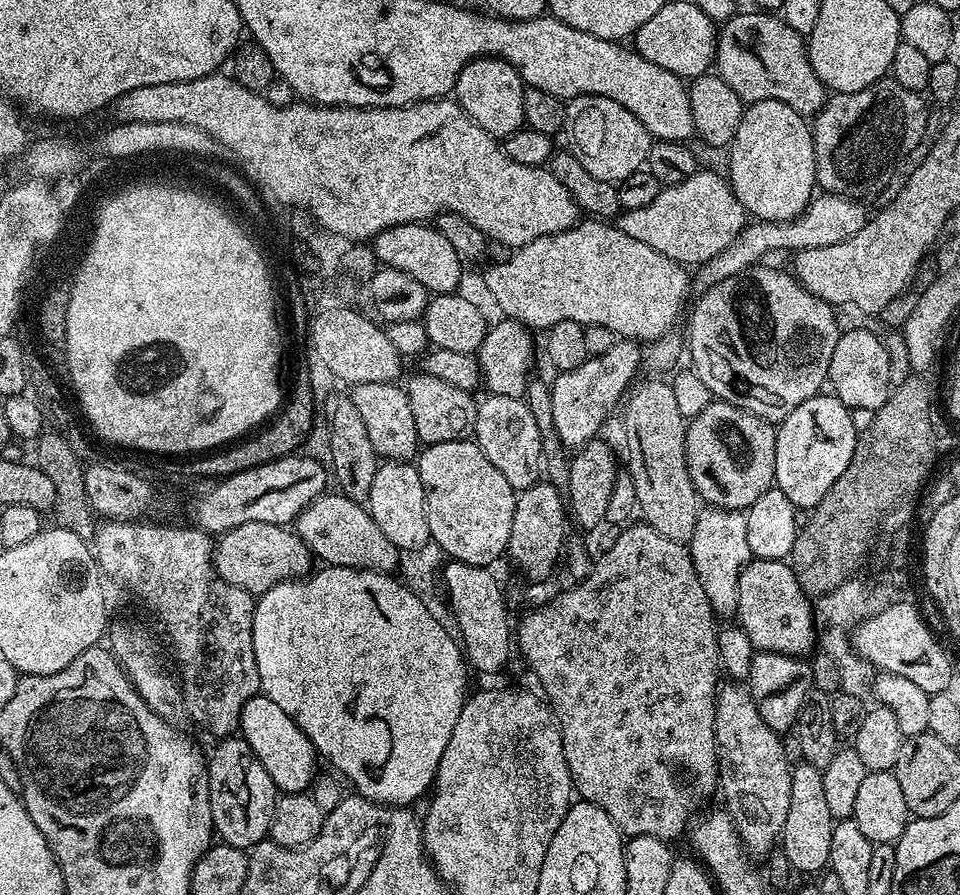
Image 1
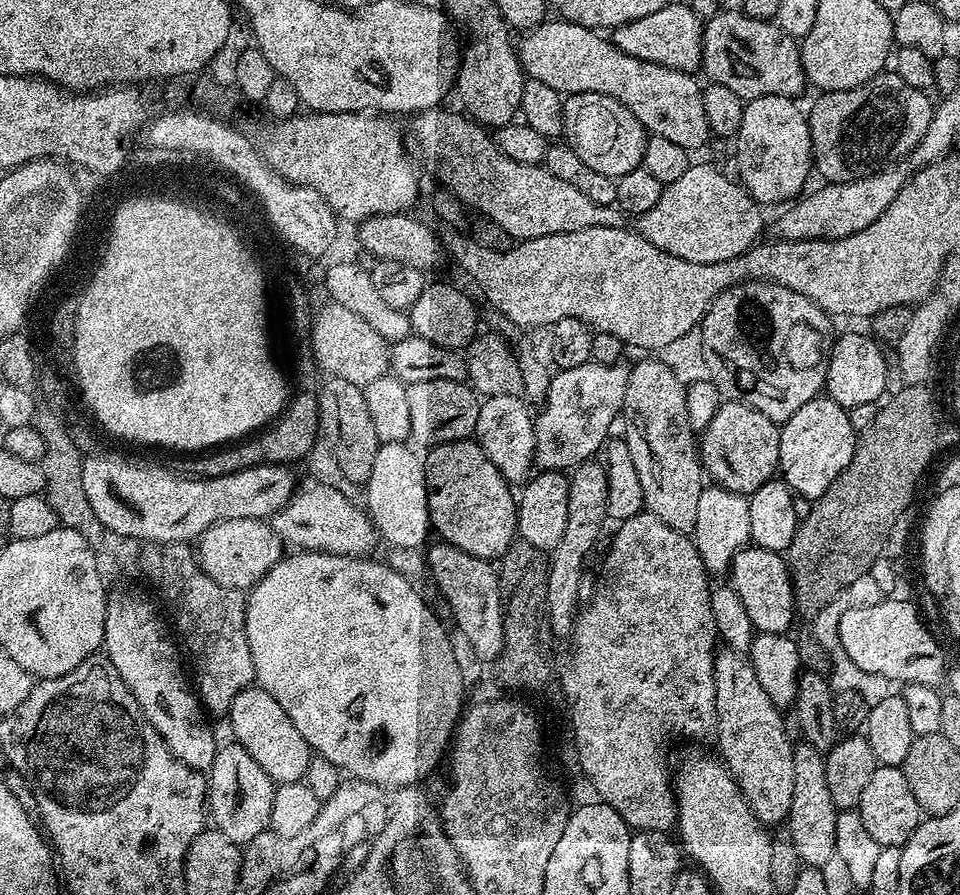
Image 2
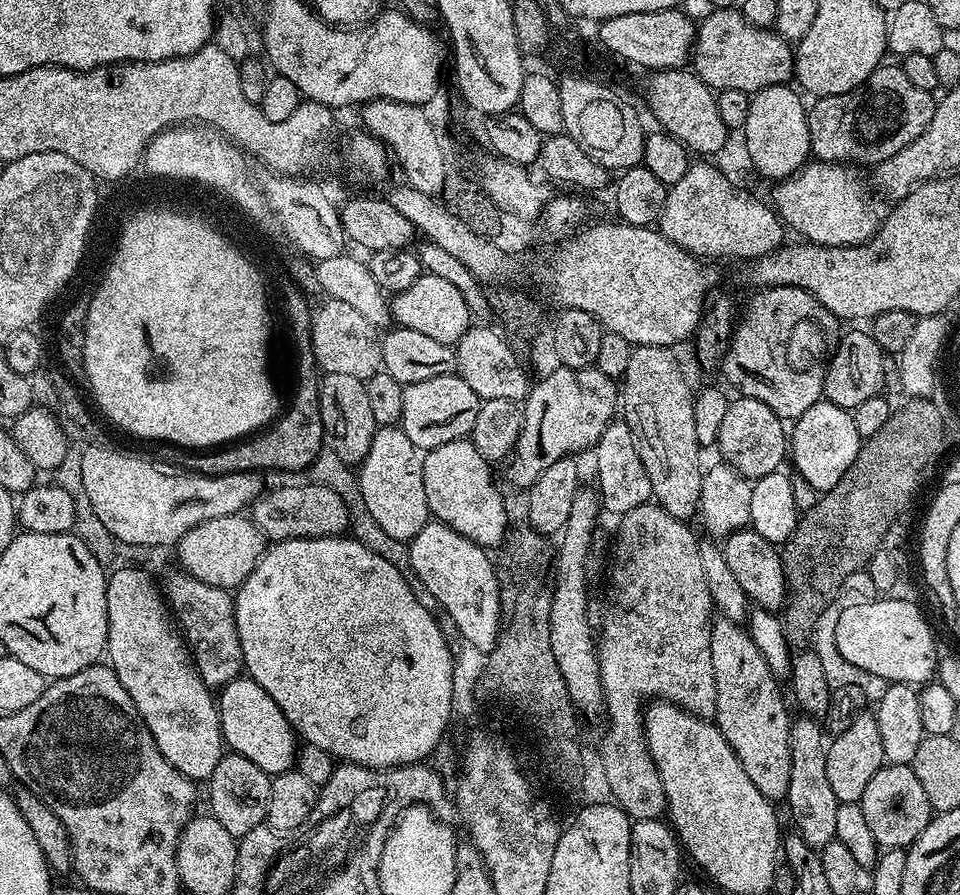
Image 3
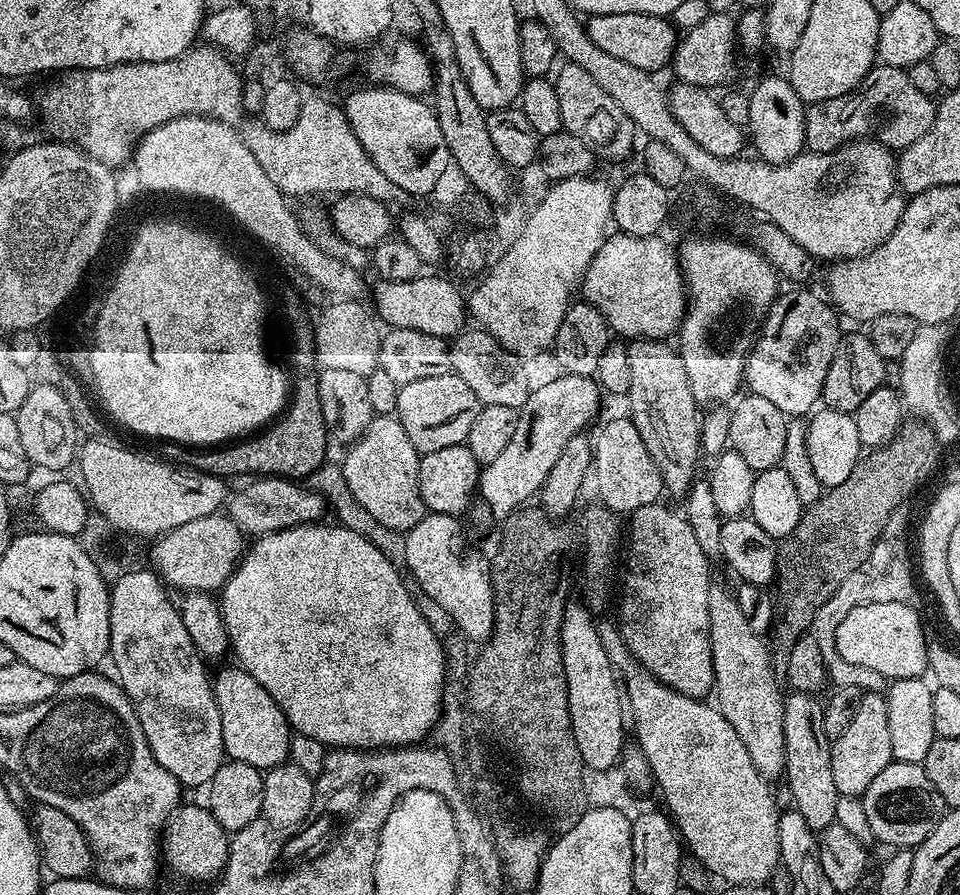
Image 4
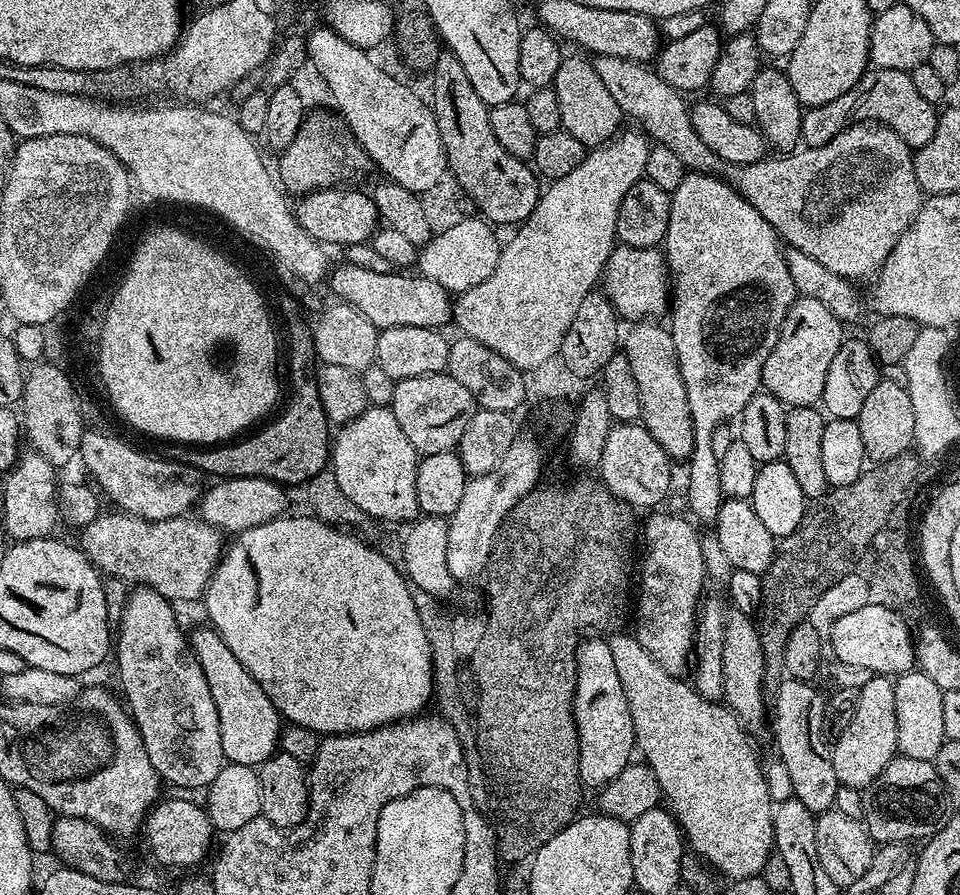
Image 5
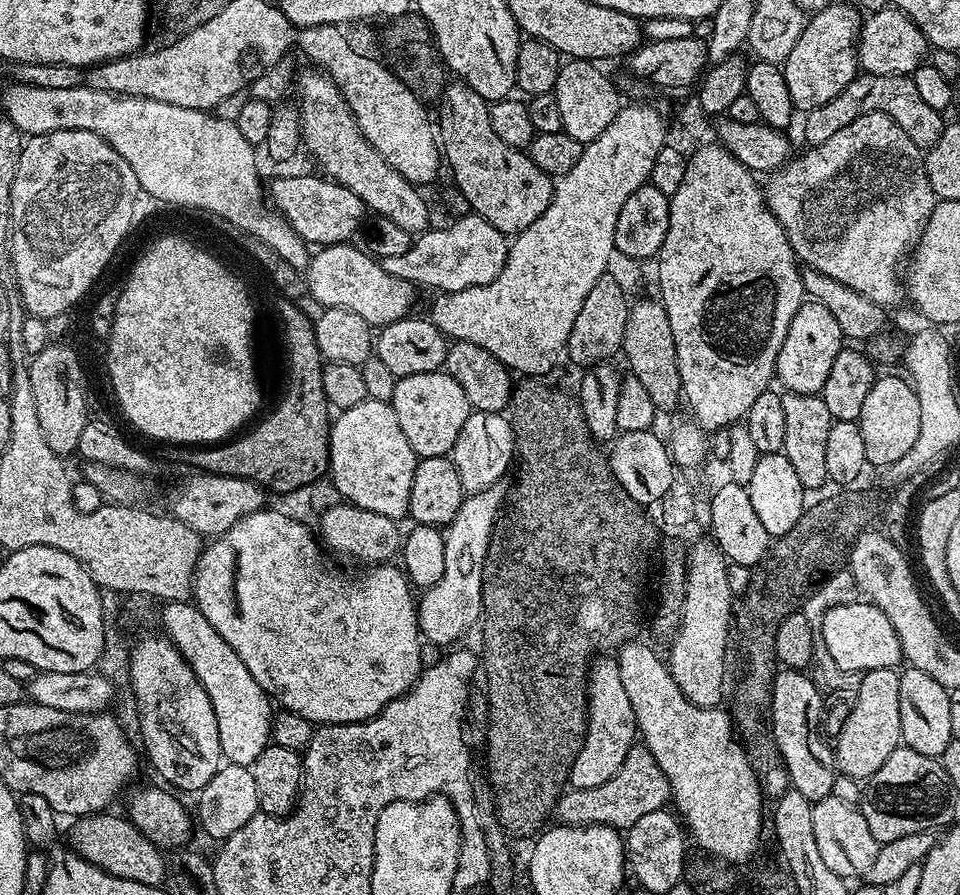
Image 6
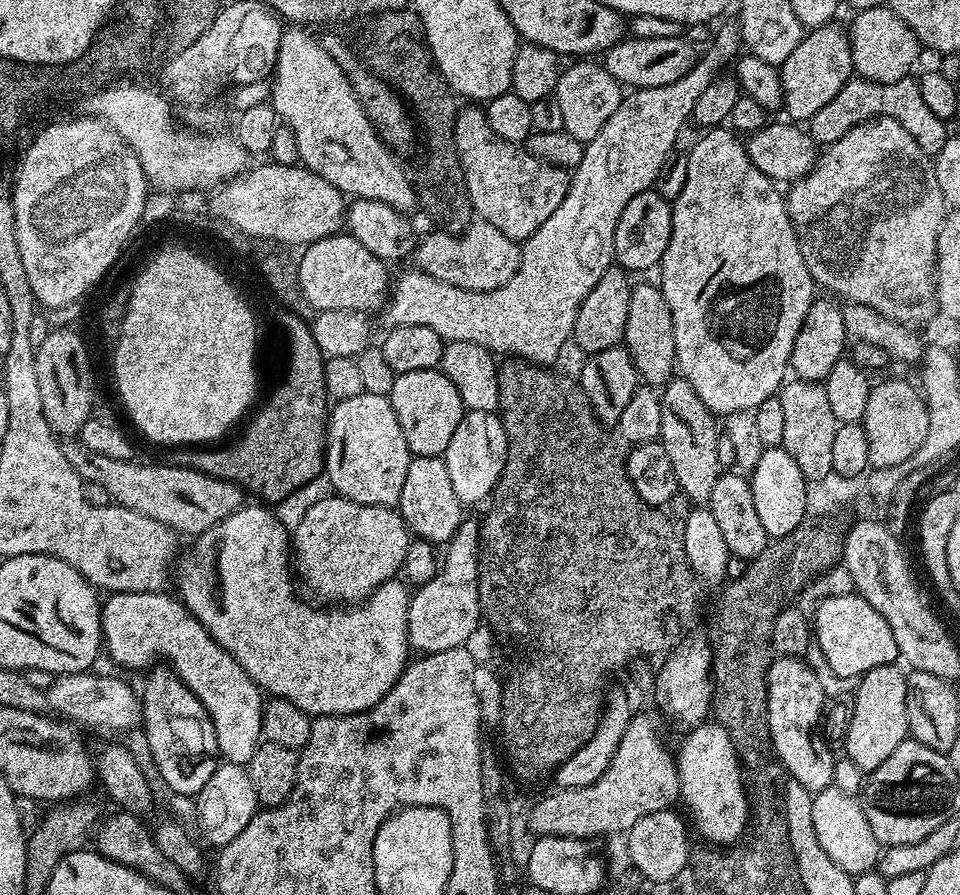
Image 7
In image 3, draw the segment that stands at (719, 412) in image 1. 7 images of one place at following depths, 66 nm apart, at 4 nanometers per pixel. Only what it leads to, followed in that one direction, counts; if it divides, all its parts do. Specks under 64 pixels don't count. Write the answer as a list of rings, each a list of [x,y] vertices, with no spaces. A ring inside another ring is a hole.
[[[740,396],[729,403],[726,419],[722,421],[722,430],[718,430],[716,444],[724,455],[721,456],[723,463],[753,482],[777,471],[790,452],[785,421],[778,414],[774,414],[774,410],[766,406],[766,402],[758,402],[749,396]]]

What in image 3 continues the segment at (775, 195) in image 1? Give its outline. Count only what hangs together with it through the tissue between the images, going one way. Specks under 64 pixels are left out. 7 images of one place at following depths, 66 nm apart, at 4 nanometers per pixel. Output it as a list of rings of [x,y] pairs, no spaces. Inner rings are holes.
[[[775,84],[753,92],[750,96],[750,114],[746,114],[742,129],[746,160],[771,182],[793,176],[809,163],[812,156],[808,108],[800,101],[799,95],[801,93],[795,87]]]

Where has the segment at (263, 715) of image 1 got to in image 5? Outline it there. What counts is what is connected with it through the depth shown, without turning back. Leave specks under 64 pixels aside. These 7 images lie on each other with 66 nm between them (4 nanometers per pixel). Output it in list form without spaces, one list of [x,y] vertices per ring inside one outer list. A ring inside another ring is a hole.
[[[203,626],[190,632],[190,641],[194,654],[206,674],[206,686],[214,694],[214,706],[218,706],[218,730],[222,734],[222,750],[225,761],[229,764],[265,764],[278,750],[282,717],[280,711],[270,702],[266,690],[254,682],[254,678],[230,654],[230,646],[222,642],[216,629]]]

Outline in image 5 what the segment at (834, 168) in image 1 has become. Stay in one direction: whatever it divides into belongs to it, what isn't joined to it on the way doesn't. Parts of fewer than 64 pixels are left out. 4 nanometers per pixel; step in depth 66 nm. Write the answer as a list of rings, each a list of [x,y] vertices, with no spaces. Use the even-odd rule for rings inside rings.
[[[872,68],[861,76],[852,89],[842,94],[842,98],[834,98],[834,102],[826,102],[826,106],[807,109],[802,118],[800,138],[807,147],[822,146],[852,124],[868,122],[873,118],[879,118],[887,124],[890,130],[894,130],[894,134],[898,134],[898,138],[902,138],[909,148],[915,150],[926,146],[926,142],[934,138],[938,108],[937,105],[926,102],[922,94],[918,94],[909,73]]]

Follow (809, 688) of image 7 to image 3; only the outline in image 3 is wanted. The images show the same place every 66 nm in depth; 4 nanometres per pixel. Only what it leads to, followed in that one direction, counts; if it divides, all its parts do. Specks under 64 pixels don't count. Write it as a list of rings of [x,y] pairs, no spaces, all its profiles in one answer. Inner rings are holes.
[[[801,715],[799,719],[791,721],[789,730],[790,782],[786,804],[792,807],[795,831],[811,848],[819,850],[836,839],[834,825],[840,799],[834,794],[830,782],[826,779],[828,744],[821,721],[806,715]]]

